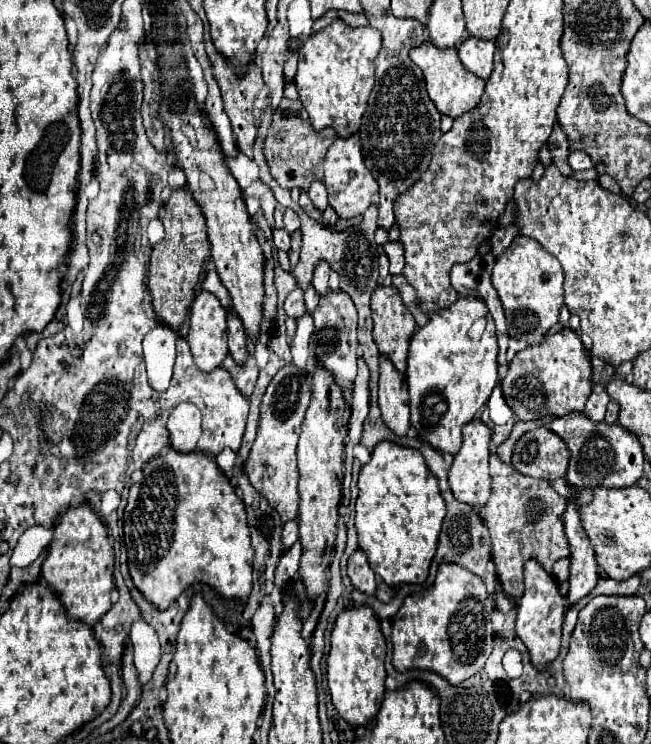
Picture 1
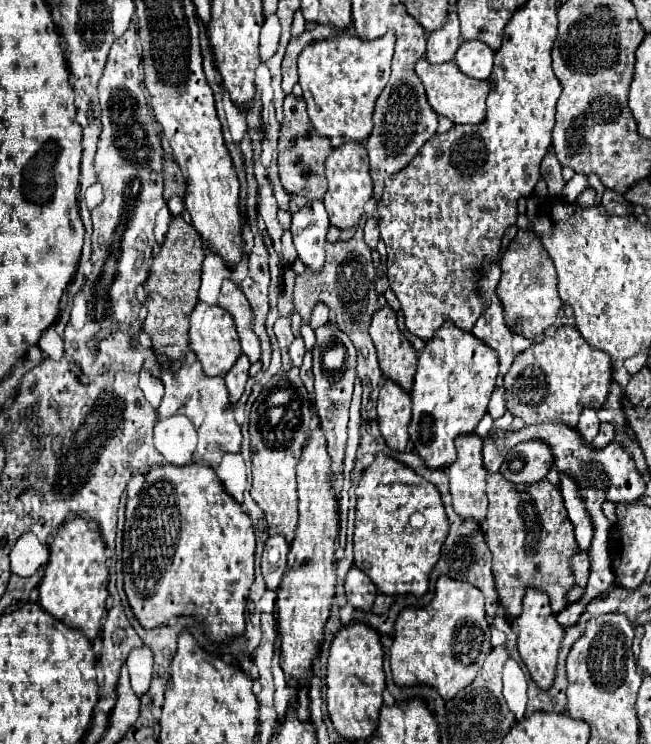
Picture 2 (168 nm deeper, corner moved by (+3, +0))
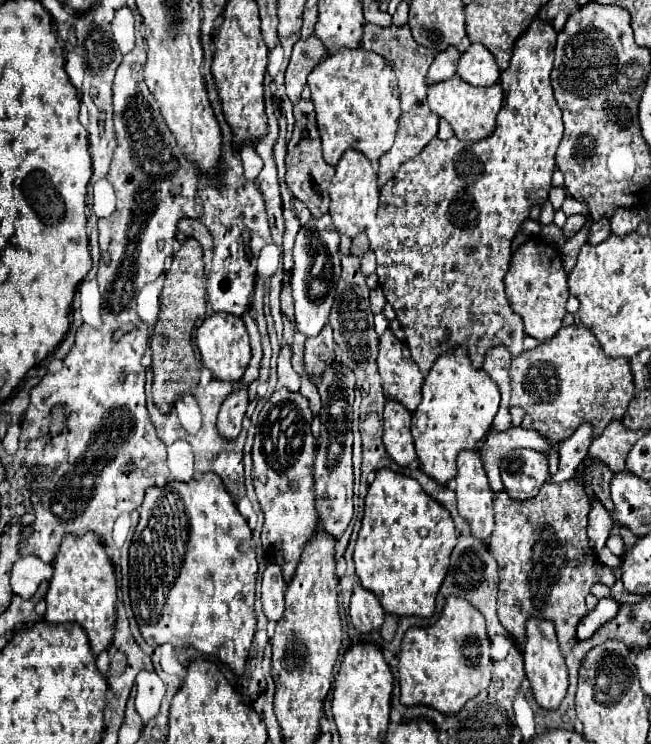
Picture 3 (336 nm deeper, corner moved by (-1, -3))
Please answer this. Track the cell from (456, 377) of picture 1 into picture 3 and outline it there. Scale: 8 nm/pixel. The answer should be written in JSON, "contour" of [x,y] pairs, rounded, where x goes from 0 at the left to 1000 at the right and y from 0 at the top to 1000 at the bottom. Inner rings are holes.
{"contour":[[[699,464],[668,483],[653,504],[650,536],[634,552],[631,582],[637,590],[647,630],[677,652],[702,636],[702,612],[708,603],[730,603],[751,579],[767,550],[767,523],[745,496],[727,496],[717,469]]]}

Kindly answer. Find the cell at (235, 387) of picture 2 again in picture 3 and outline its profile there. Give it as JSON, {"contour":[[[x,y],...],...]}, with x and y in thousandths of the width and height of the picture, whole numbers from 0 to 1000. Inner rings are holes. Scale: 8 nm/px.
{"contour":[[[367,512],[367,520],[358,523],[358,528],[349,531],[349,539],[343,539],[336,550],[336,563],[333,563],[333,577],[343,587],[355,590],[364,587],[370,579],[370,563],[376,560],[382,534],[379,534],[379,517]]]}

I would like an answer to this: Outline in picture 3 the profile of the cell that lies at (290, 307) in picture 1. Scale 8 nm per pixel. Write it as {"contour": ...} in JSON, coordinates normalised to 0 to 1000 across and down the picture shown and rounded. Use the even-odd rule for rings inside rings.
{"contour":[[[435,461],[425,491],[429,491],[429,496],[425,496],[429,517],[438,517],[447,526],[459,526],[459,504],[447,493],[447,464]]]}

